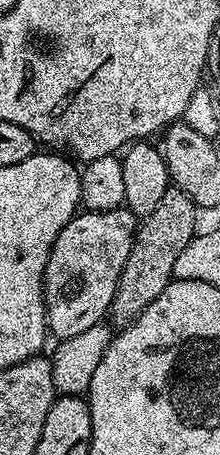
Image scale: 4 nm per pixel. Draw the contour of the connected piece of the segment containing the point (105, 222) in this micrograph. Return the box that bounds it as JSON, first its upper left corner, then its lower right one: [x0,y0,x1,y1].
[45,206,134,340]

